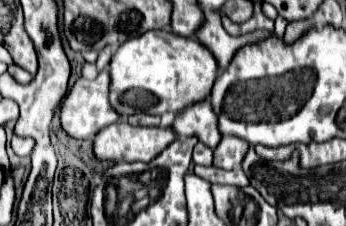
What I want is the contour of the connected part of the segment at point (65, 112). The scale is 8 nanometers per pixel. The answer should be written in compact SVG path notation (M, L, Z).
M101 70L99 76L95 80L85 80L85 78L77 78L77 82L73 84L73 88L67 92L67 96L63 98L61 106L59 106L59 118L61 118L61 128L77 140L91 140L99 130L103 130L105 126L117 122L119 114L115 114L115 110L111 108L109 100L107 100L107 88L109 88L109 72Z

